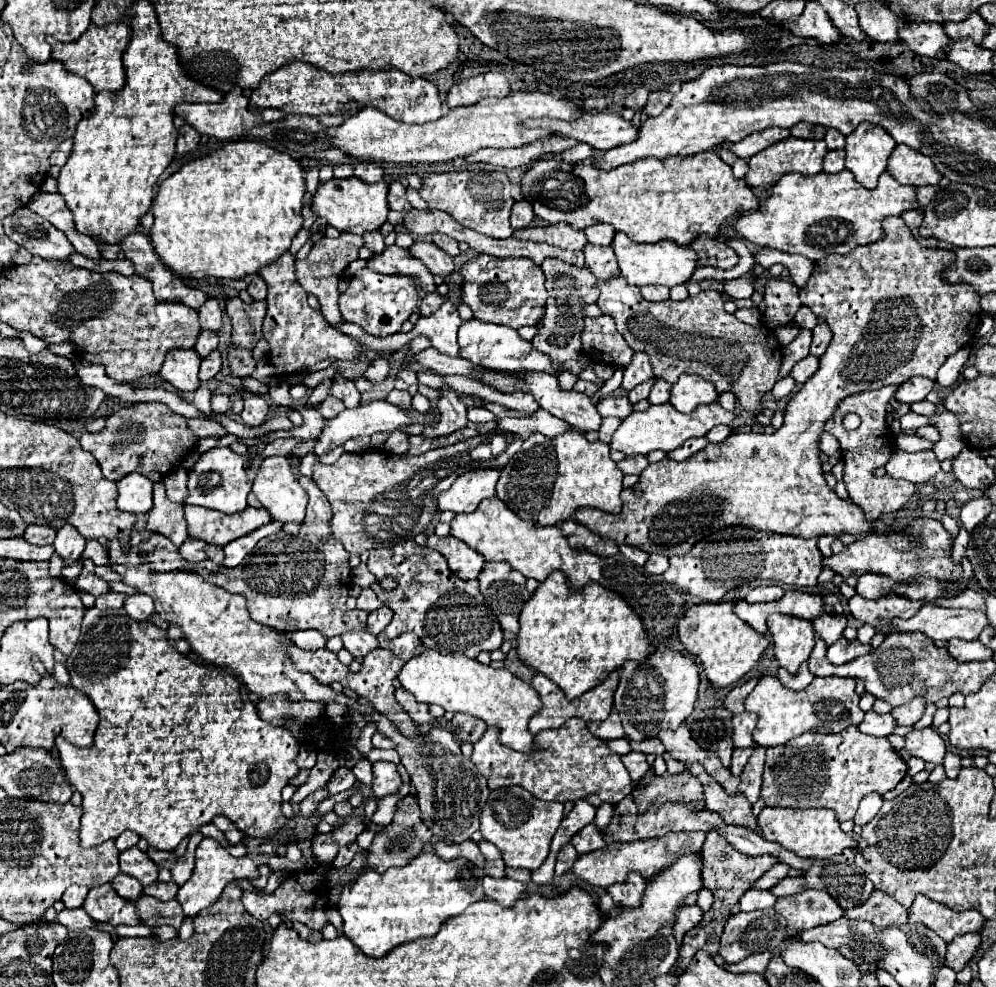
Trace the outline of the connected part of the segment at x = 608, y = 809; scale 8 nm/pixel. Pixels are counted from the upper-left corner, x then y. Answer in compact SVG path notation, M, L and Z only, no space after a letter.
M600 805L600 809L598 809L598 813L596 813L596 819L594 819L594 823L596 823L596 827L604 833L606 829L608 829L608 825L610 825L610 819L612 819L612 811L614 811L614 807L612 805Z

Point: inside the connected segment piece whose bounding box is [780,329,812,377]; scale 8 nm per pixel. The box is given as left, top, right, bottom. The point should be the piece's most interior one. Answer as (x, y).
(800, 347)

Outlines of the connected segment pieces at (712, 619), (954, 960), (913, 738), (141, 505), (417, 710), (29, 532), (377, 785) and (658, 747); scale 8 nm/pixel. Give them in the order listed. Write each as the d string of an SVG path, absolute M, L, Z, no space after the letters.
M724 601L692 605L686 611L686 617L678 623L678 637L684 649L700 659L712 687L736 685L756 665L760 655L768 647L768 641L758 631L748 627L742 619L738 619L732 609L734 603Z
M970 933L970 935L960 935L952 943L948 943L948 953L946 953L946 967L954 971L962 971L964 965L976 955L980 947L980 933Z
M926 727L920 731L912 729L906 735L906 749L912 757L920 757L934 765L940 765L946 753L946 741L932 727Z
M130 473L118 483L118 509L128 513L148 513L152 509L152 481L144 475Z
M396 689L396 701L404 707L404 711L410 715L410 719L418 725L422 723L434 723L436 719L428 713L428 705L426 703L418 703L414 699L414 695L410 695L406 689Z
M28 525L22 537L32 545L52 545L56 531L46 525Z
M376 761L376 763L372 763L372 771L374 771L372 791L374 791L376 799L382 799L384 795L398 791L398 787L402 785L400 775L398 775L398 771L396 771L396 765L394 765L394 763Z
M646 739L646 741L640 741L640 743L636 743L636 741L630 741L630 745L632 745L632 749L634 751L642 751L642 753L654 753L654 755L664 755L664 745L658 741L658 739Z

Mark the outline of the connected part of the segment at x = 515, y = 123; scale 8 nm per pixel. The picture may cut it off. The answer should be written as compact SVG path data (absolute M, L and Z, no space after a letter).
M514 93L504 99L486 97L476 105L448 109L438 121L424 125L410 125L402 121L394 121L372 107L364 107L356 115L348 117L342 125L330 127L326 131L330 145L340 149L342 153L364 159L364 161L384 161L384 163L438 163L452 161L456 157L470 155L482 147L522 147L536 139L548 137L550 131L544 129L526 129L524 119L576 119L582 113L576 109L572 101L558 99L550 93Z

